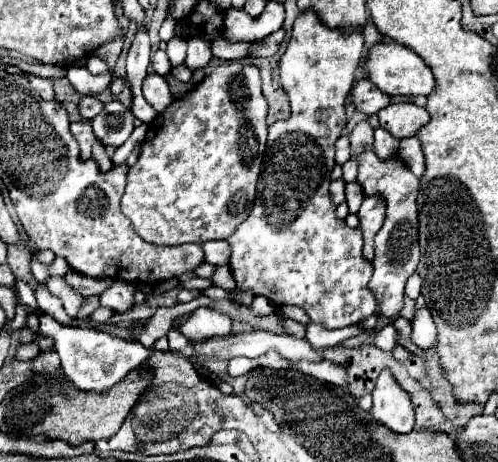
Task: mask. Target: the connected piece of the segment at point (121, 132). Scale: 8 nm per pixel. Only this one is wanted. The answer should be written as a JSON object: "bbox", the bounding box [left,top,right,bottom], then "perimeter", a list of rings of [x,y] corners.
{"bbox":[91,101,135,147],"perimeter":[[[111,101],[91,123],[93,123],[95,137],[101,139],[103,145],[119,147],[133,133],[135,129],[133,121],[135,117],[131,109],[127,109],[121,101]]]}

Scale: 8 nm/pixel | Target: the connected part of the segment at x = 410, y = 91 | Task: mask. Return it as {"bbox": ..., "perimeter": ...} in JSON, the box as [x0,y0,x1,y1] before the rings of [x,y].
{"bbox":[361,41,435,95],"perimeter":[[[379,41],[371,45],[367,57],[363,59],[361,67],[367,71],[369,81],[387,95],[429,95],[435,87],[435,79],[431,69],[421,61],[417,53],[411,49],[395,43],[395,41]]]}

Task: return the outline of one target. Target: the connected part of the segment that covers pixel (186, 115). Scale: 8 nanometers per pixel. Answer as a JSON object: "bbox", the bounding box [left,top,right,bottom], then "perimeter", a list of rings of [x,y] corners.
{"bbox":[121,61,267,245],"perimeter":[[[231,61],[231,63],[223,63],[223,65],[215,67],[187,95],[183,95],[181,99],[175,99],[163,113],[159,113],[149,123],[149,131],[147,131],[145,141],[141,145],[141,155],[139,155],[137,163],[129,169],[127,189],[125,189],[125,195],[121,199],[121,211],[131,219],[135,231],[139,233],[139,237],[143,237],[145,241],[155,243],[155,245],[205,243],[205,241],[211,241],[211,239],[227,239],[227,237],[231,237],[231,233],[237,229],[237,225],[241,221],[245,221],[245,217],[249,217],[249,209],[253,207],[253,201],[255,201],[255,189],[257,189],[257,179],[259,179],[259,173],[261,173],[265,141],[267,141],[265,117],[267,117],[267,101],[265,101],[265,97],[261,93],[259,69],[255,65],[245,65],[245,63],[239,63],[239,61]]]}

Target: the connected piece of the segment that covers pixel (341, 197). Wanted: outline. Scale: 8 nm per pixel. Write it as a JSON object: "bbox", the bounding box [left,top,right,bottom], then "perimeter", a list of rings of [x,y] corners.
{"bbox":[331,179,345,205],"perimeter":[[[343,179],[331,183],[331,199],[333,199],[335,205],[345,201],[345,183],[343,183]]]}

